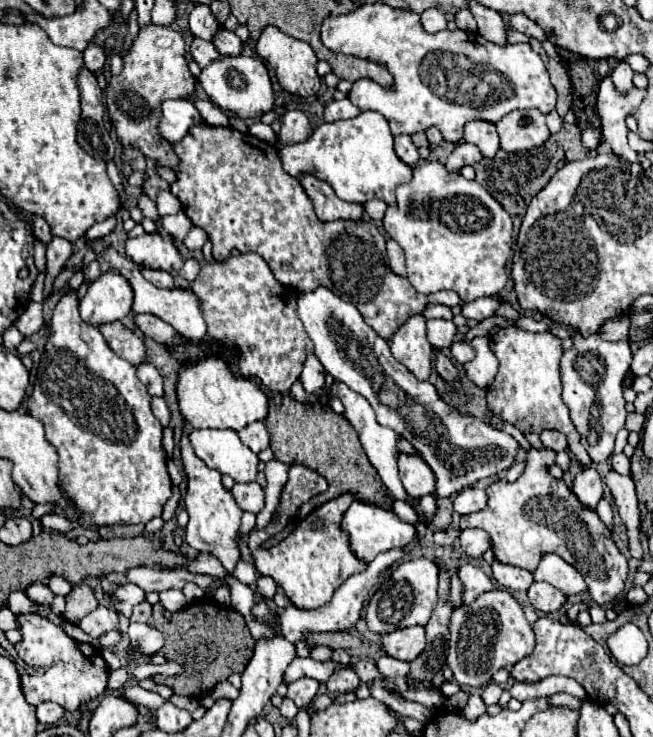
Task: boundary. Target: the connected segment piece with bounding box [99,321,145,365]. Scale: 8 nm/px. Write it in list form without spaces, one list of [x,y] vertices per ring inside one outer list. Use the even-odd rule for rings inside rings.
[[[121,321],[115,323],[103,323],[103,327],[99,327],[101,335],[105,337],[107,345],[125,361],[137,365],[141,361],[145,361],[145,343],[143,339],[139,339],[131,329],[127,329]]]

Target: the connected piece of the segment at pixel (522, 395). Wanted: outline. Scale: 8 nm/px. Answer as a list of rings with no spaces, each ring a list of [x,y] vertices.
[[[507,327],[495,333],[495,341],[491,337],[489,345],[501,363],[495,381],[487,387],[489,409],[523,433],[529,431],[541,433],[545,429],[557,429],[565,433],[575,457],[583,465],[589,465],[591,459],[583,449],[583,445],[579,443],[579,433],[569,419],[567,405],[561,399],[561,371],[559,371],[559,359],[563,355],[561,339],[555,337],[551,331],[529,333],[523,329]]]

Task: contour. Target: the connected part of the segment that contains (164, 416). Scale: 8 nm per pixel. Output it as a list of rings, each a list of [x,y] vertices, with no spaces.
[[[151,397],[151,411],[161,421],[161,425],[169,425],[169,409],[163,397]]]

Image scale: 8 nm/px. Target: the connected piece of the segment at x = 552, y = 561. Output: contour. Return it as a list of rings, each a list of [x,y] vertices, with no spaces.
[[[543,555],[537,569],[533,571],[533,579],[549,583],[561,589],[565,595],[579,595],[587,591],[581,573],[569,563],[565,563],[559,555]]]

